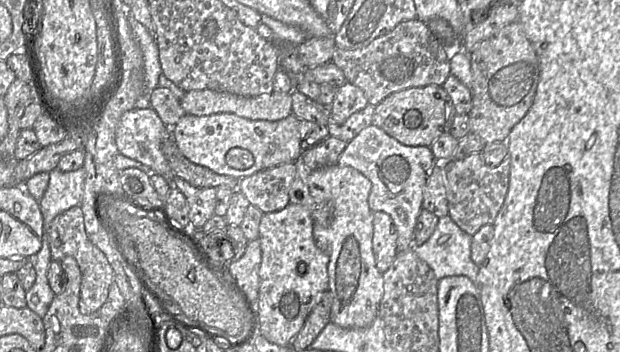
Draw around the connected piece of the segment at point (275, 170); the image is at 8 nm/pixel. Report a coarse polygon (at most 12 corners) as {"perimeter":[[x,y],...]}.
{"perimeter":[[295,162],[239,180],[237,190],[263,214],[284,209]]}

